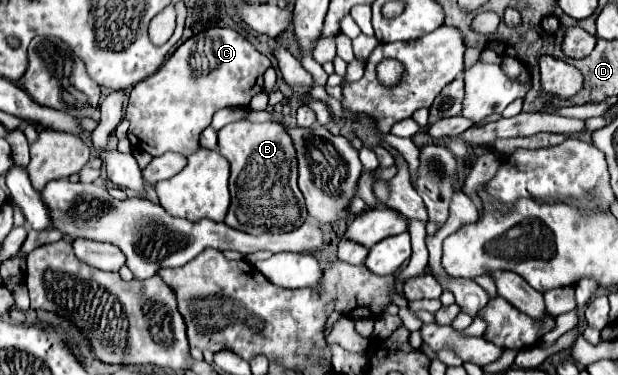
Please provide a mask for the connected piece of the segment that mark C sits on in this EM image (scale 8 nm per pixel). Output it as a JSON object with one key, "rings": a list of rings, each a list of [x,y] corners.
{"rings":[[[209,28],[209,30],[203,30],[203,32],[195,34],[195,36],[191,36],[189,40],[185,40],[185,42],[173,52],[173,56],[161,66],[161,70],[157,70],[157,74],[151,74],[145,82],[139,82],[137,86],[133,86],[131,96],[129,96],[129,104],[127,104],[127,110],[125,110],[125,118],[131,122],[129,132],[127,132],[129,142],[133,144],[133,148],[145,150],[145,152],[151,154],[151,156],[161,156],[161,154],[165,154],[165,152],[177,152],[177,154],[185,154],[185,156],[193,154],[193,152],[199,148],[199,134],[211,124],[211,118],[213,118],[213,114],[215,114],[217,110],[221,110],[221,108],[225,108],[225,106],[247,106],[249,100],[251,100],[255,94],[259,94],[259,92],[263,90],[263,74],[265,74],[265,70],[267,70],[269,66],[271,66],[269,58],[267,58],[265,54],[257,52],[255,46],[253,46],[245,36],[241,36],[239,32],[235,32],[235,30],[231,30],[231,28]]]}

